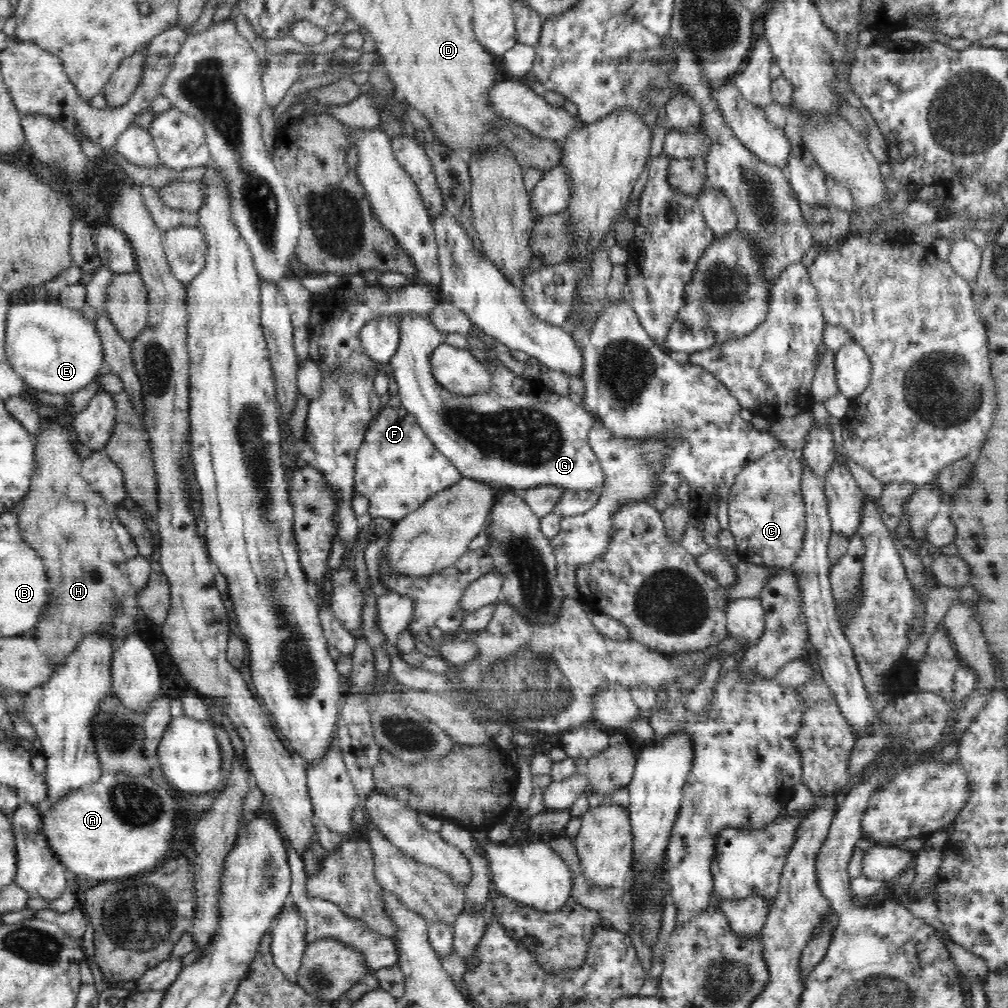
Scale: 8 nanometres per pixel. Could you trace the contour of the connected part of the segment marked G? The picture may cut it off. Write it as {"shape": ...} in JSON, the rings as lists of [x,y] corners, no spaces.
{"shape":[[[404,314],[400,321],[400,344],[388,367],[394,372],[403,408],[412,414],[422,431],[438,450],[454,464],[462,477],[494,486],[512,488],[521,493],[528,488],[552,484],[568,490],[584,490],[600,494],[606,486],[606,474],[589,443],[593,416],[578,406],[569,395],[552,392],[539,383],[516,376],[501,361],[491,370],[493,386],[486,394],[457,395],[438,385],[431,370],[434,350],[445,342],[445,336],[424,315]]]}

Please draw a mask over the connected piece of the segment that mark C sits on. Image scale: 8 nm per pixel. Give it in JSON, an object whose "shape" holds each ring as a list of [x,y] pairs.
{"shape":[[[778,448],[749,462],[738,474],[727,496],[730,534],[734,536],[739,558],[761,567],[790,567],[796,562],[805,540],[807,514],[802,498],[802,454]]]}

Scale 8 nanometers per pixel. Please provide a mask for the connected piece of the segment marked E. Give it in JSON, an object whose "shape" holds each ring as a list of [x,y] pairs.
{"shape":[[[34,300],[9,304],[6,314],[5,348],[10,362],[26,386],[41,392],[76,393],[102,372],[104,354],[95,322],[60,302]]]}

